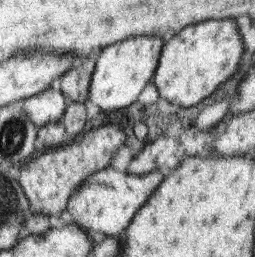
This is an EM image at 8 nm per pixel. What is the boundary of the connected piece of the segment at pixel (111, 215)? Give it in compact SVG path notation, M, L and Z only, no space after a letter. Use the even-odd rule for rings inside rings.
M109 165L103 170L97 170L95 174L79 184L79 187L71 194L64 215L68 221L75 222L88 232L100 231L103 235L120 238L139 208L163 181L163 177L165 175L161 170L137 175L129 174L127 171L119 172Z

